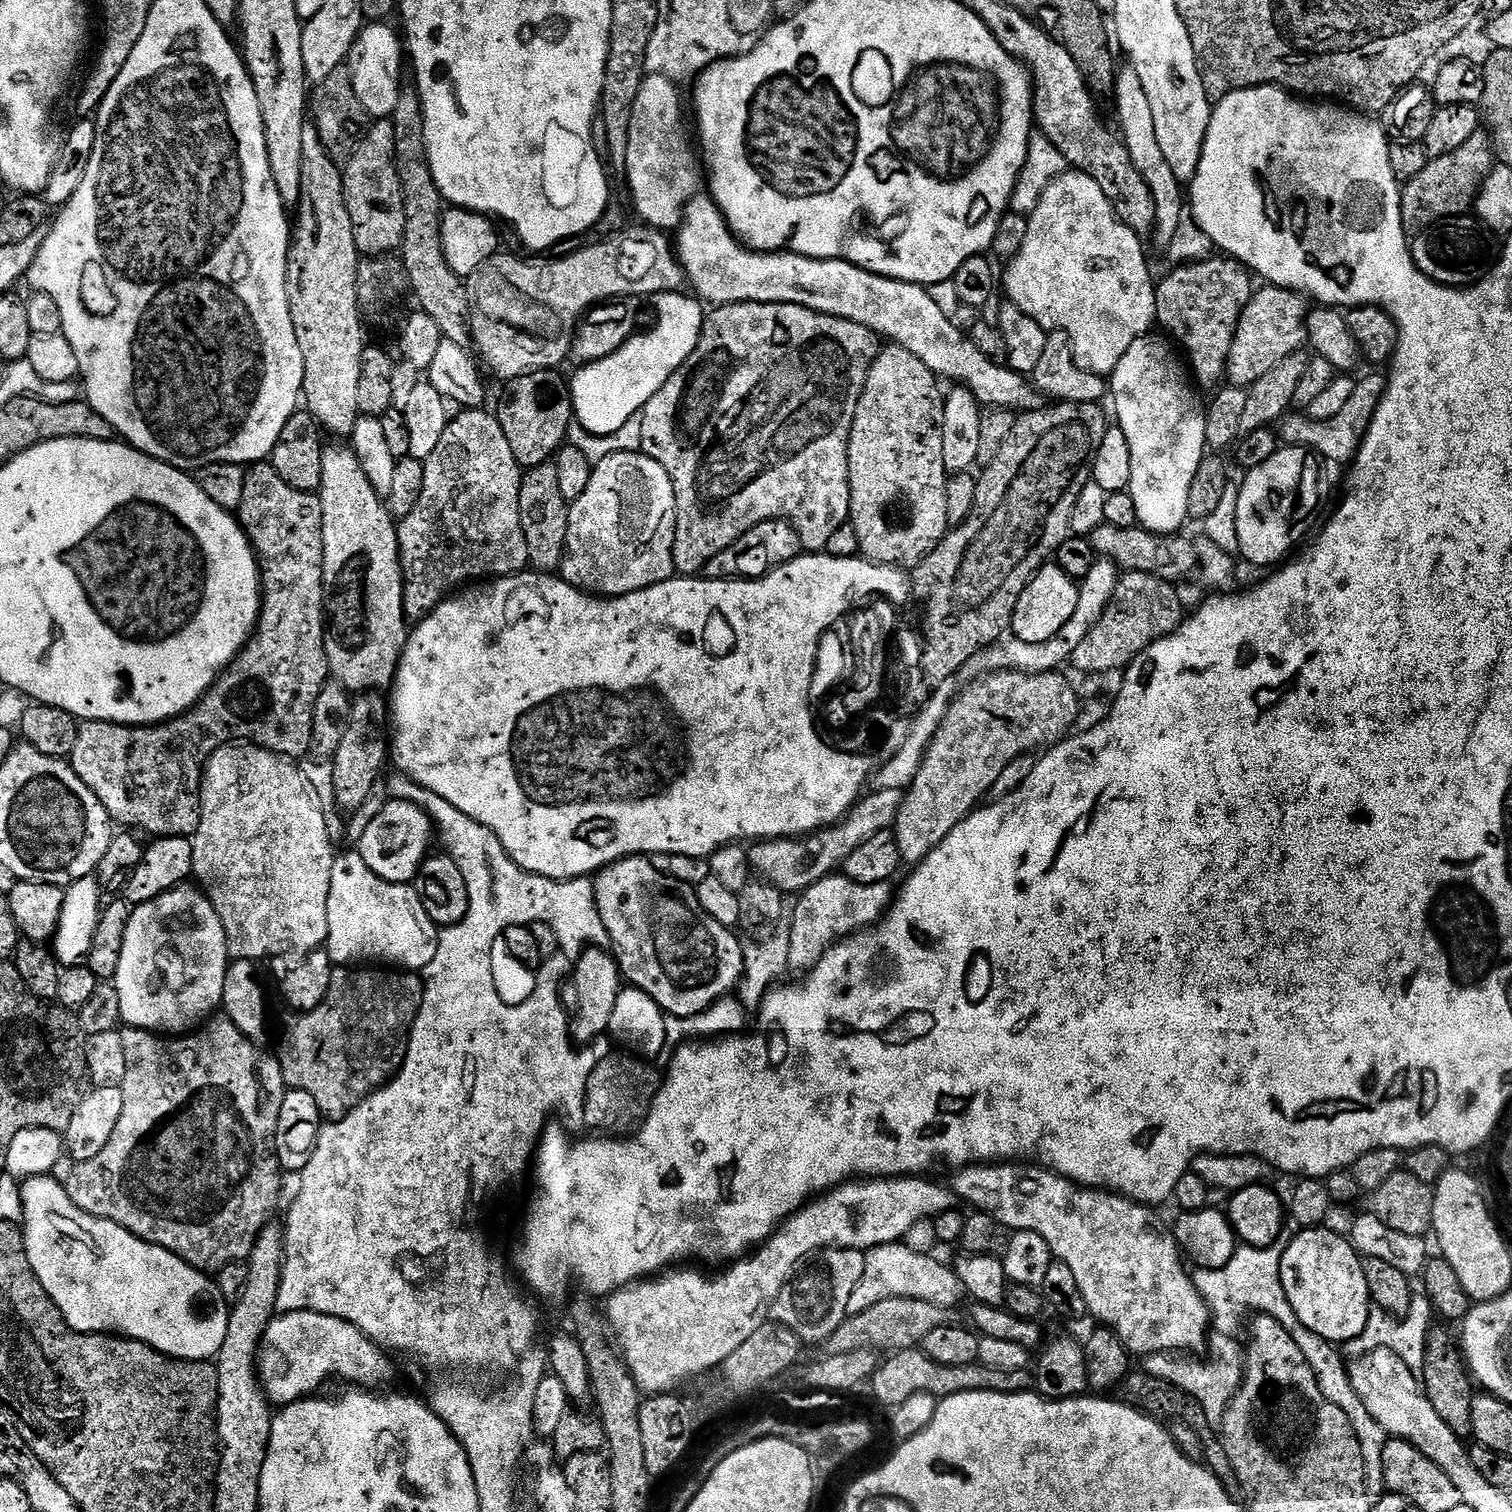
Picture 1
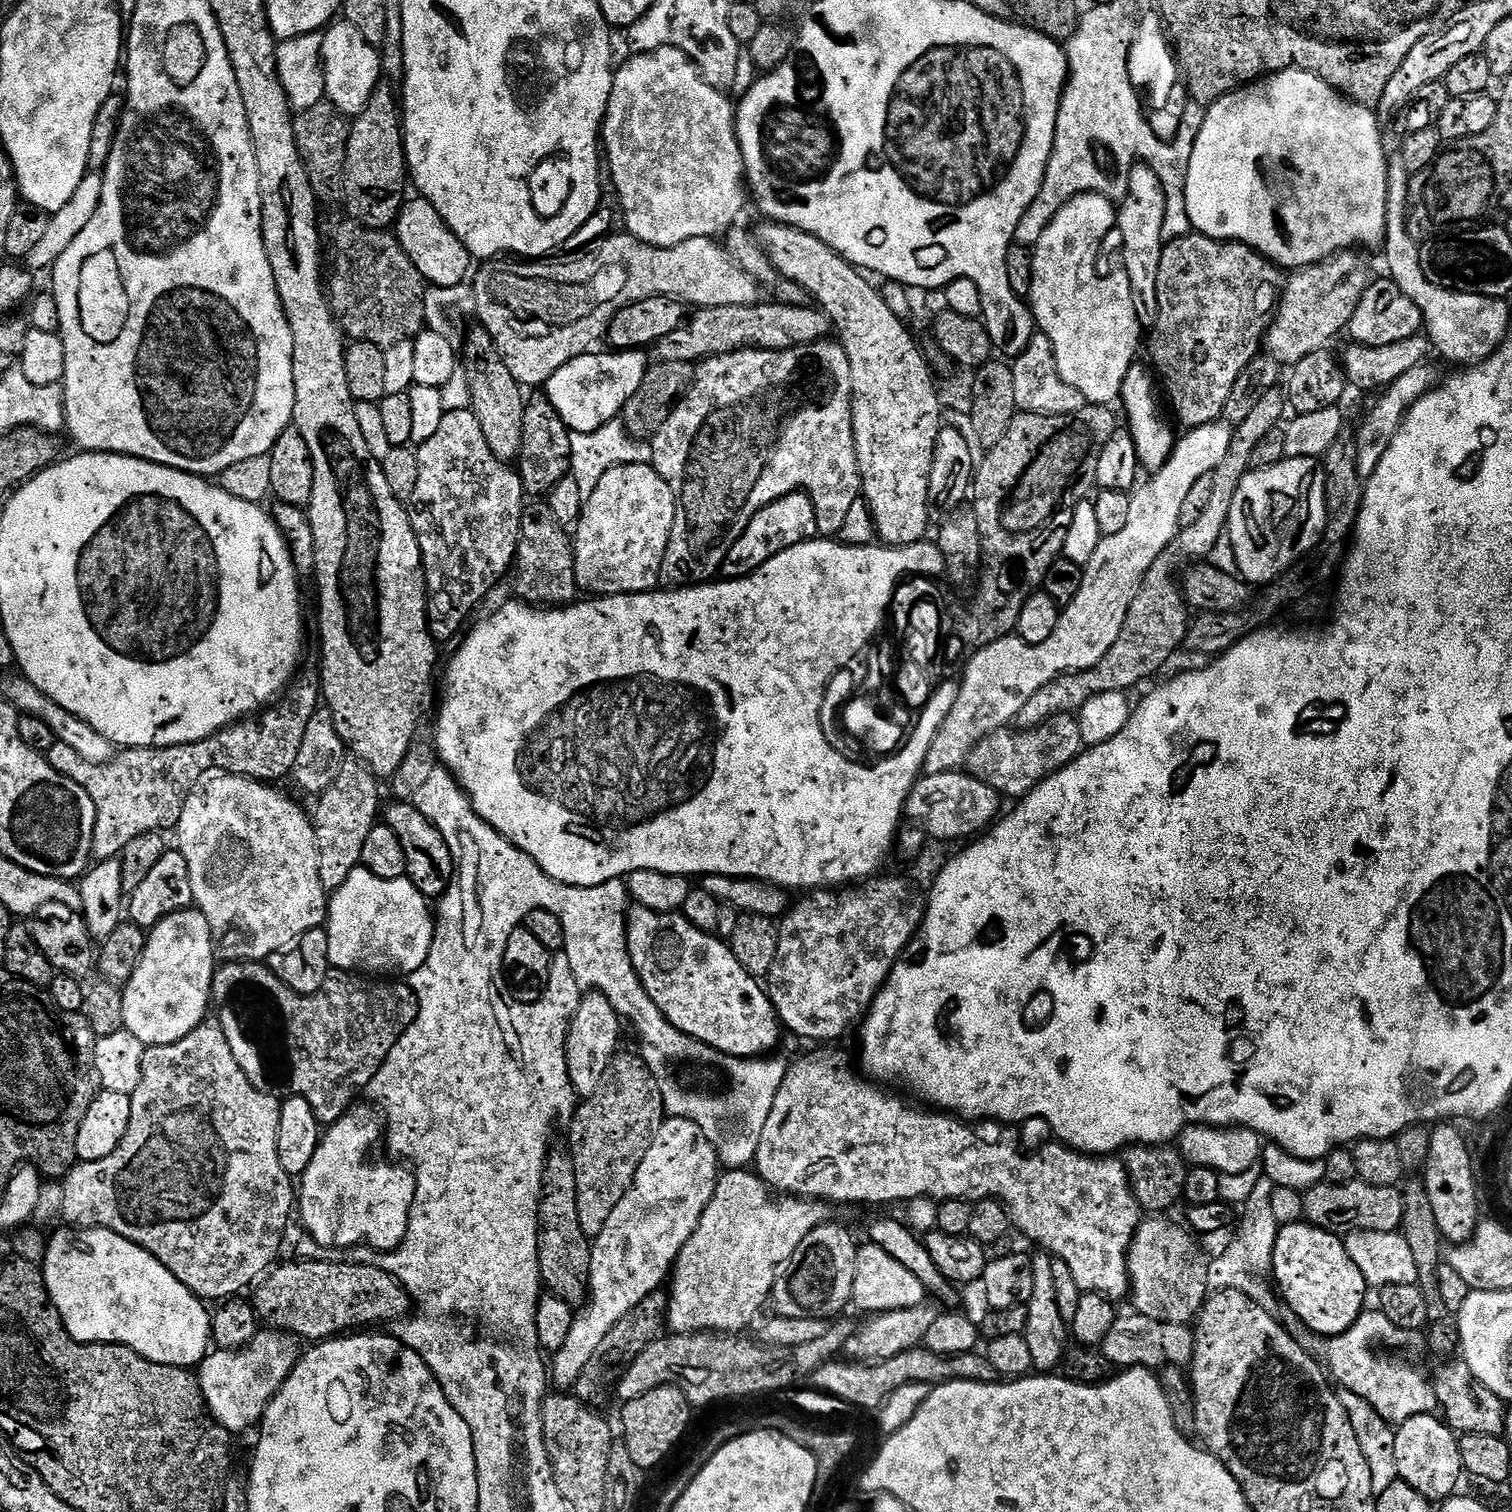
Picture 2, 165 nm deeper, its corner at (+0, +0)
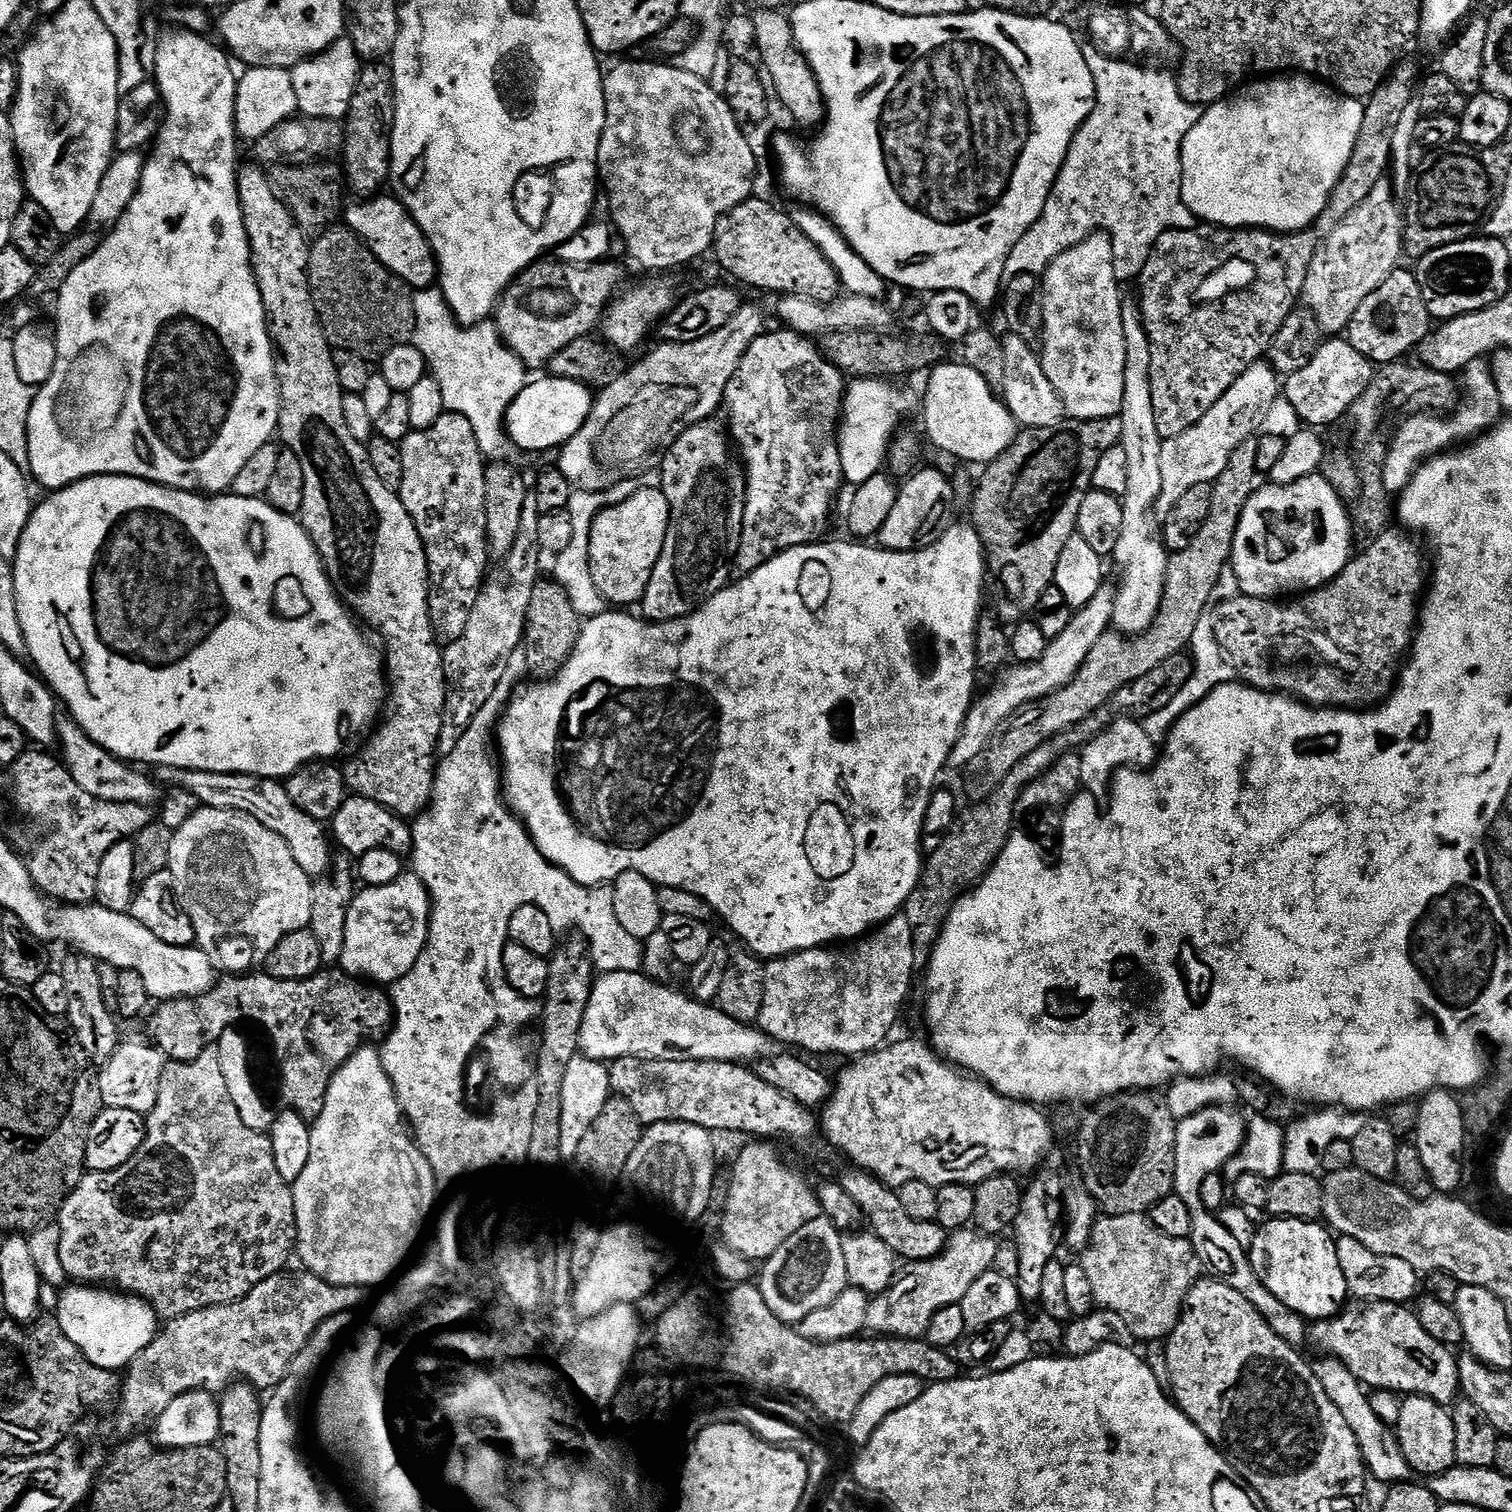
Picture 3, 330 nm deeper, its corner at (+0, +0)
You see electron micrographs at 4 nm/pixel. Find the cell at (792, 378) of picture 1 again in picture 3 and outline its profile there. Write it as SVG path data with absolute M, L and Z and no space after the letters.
M709 418L692 424L664 453L660 488L670 506L670 522L658 566L644 591L642 616L649 622L688 616L730 583L732 560L742 538L748 481L745 469L728 453L730 436L718 421Z

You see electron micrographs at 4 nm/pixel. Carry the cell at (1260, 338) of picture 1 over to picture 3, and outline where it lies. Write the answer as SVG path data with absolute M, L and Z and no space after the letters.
M1391 179L1380 180L1378 186L1374 186L1374 190L1366 194L1366 202L1362 202L1353 212L1346 214L1314 254L1310 270L1306 274L1302 304L1320 323L1325 333L1343 333L1350 318L1354 318L1354 310L1358 310L1358 306L1362 306L1362 302L1366 302L1366 298L1374 294L1374 290L1378 290L1378 286L1382 286L1382 282L1386 282L1386 278L1390 278L1390 274L1396 271L1401 263L1406 216L1402 211L1401 201L1400 204L1398 201L1400 200L1392 187Z

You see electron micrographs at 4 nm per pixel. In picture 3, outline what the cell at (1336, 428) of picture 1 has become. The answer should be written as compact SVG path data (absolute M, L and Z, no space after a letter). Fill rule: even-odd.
M1481 358L1470 362L1462 373L1462 395L1459 404L1448 415L1417 414L1408 417L1397 427L1392 443L1388 446L1386 462L1382 470L1382 482L1390 494L1403 492L1412 481L1412 476L1420 469L1421 464L1453 446L1463 445L1482 432L1488 431L1501 419L1502 409L1498 398L1498 386L1492 373L1492 365ZM1464 379L1464 380L1463 380Z

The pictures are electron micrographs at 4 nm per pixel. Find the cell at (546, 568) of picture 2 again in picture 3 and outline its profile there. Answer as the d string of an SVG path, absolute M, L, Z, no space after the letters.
M541 578L534 586L534 598L530 598L530 610L526 610L524 643L528 672L537 681L555 676L557 670L572 657L572 651L580 637L581 613L574 610L566 590L555 579Z

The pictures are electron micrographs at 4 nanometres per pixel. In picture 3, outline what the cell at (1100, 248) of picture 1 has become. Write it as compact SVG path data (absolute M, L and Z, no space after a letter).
M1096 232L1092 236L1087 236L1082 242L1078 242L1078 246L1058 254L1058 258L1054 258L1052 265L1044 271L1042 287L1044 290L1044 331L1042 333L1044 352L1042 348L1040 361L1046 370L1046 378L1050 378L1050 386L1054 386L1054 390L1058 390L1062 398L1065 413L1074 420L1109 420L1112 416L1119 416L1122 410L1122 386L1126 374L1126 334L1122 334L1122 295L1120 296L1122 284L1116 279L1114 250L1108 233Z

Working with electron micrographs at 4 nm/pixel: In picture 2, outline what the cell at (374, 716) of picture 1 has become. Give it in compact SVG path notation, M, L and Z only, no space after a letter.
M348 762L340 769L338 778L334 778L332 785L315 801L316 813L313 811L310 819L318 850L318 878L326 890L340 888L352 871L361 867L362 845L377 827L378 811L382 806L380 788L376 784L379 784L377 777L367 768Z

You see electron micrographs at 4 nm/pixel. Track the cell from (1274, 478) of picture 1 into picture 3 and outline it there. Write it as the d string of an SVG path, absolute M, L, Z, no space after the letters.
M1317 474L1298 478L1298 482L1289 484L1268 482L1257 487L1256 493L1242 510L1230 566L1238 578L1243 595L1267 600L1284 598L1289 594L1307 594L1332 583L1332 579L1340 575L1340 571L1348 565L1353 552L1352 522L1348 519L1348 512L1330 482L1326 482L1324 476Z

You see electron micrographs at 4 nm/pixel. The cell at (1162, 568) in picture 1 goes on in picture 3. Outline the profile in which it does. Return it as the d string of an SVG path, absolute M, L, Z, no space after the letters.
M1389 530L1374 542L1374 546L1357 551L1348 561L1348 565L1340 571L1340 575L1332 579L1332 583L1325 584L1323 588L1315 589L1299 598L1289 599L1281 602L1276 598L1263 600L1257 596L1239 595L1229 600L1223 600L1221 604L1215 605L1214 619L1216 621L1216 637L1218 646L1224 651L1224 655L1231 667L1234 669L1241 681L1252 688L1260 688L1263 692L1279 692L1293 698L1299 698L1305 704L1318 708L1351 708L1363 710L1369 706L1375 706L1388 699L1398 679L1398 669L1402 661L1409 655L1414 633L1418 627L1418 613L1422 608L1422 597L1426 592L1426 568L1424 572L1424 556L1420 548L1411 540L1411 535L1403 531L1395 532Z

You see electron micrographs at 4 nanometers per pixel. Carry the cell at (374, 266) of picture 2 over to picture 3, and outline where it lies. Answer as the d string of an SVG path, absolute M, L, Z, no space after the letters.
M333 226L311 241L308 281L320 324L333 349L350 350L365 358L382 358L390 350L413 339L413 289L402 278L386 270L380 259L347 226Z

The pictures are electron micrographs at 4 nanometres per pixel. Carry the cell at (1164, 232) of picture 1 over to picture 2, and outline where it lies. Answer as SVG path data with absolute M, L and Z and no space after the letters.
M1143 162L1131 165L1128 172L1128 193L1118 204L1118 236L1124 243L1122 271L1130 278L1130 294L1134 296L1134 310L1141 325L1151 326L1158 318L1158 262L1166 243L1164 219L1166 194L1154 170Z

